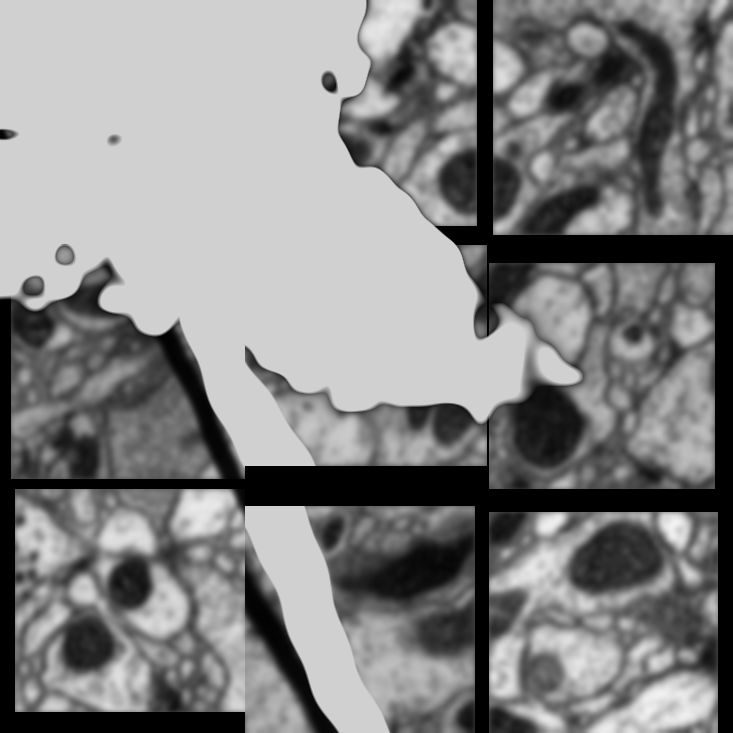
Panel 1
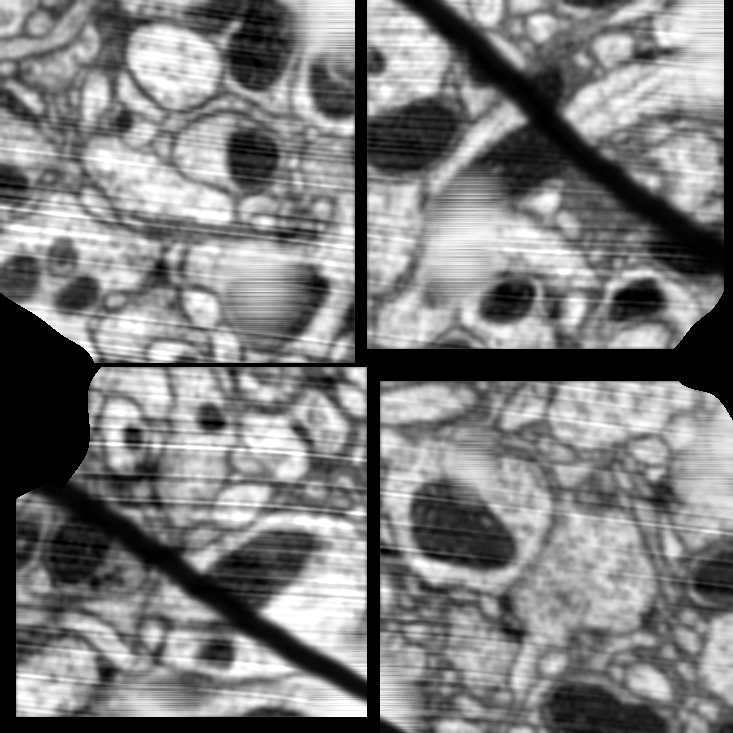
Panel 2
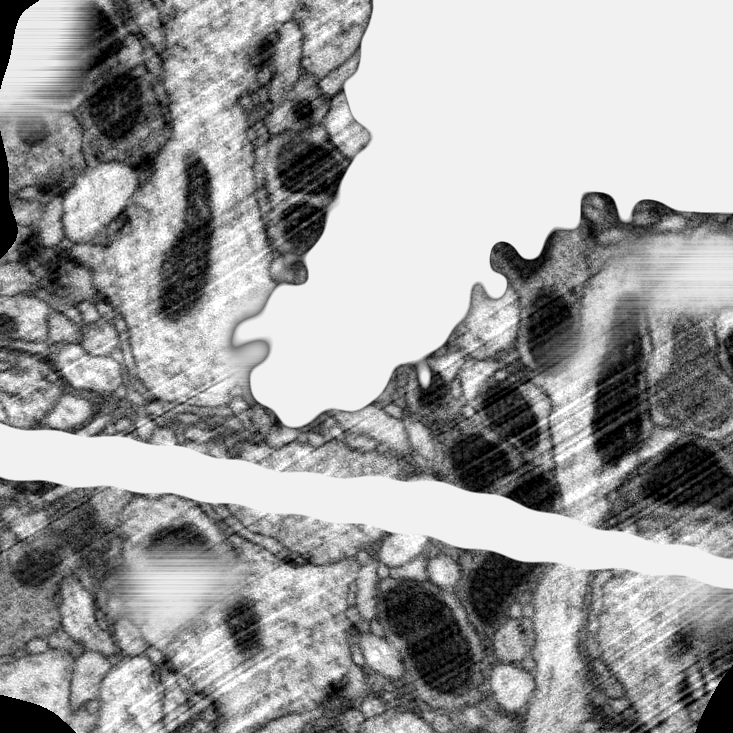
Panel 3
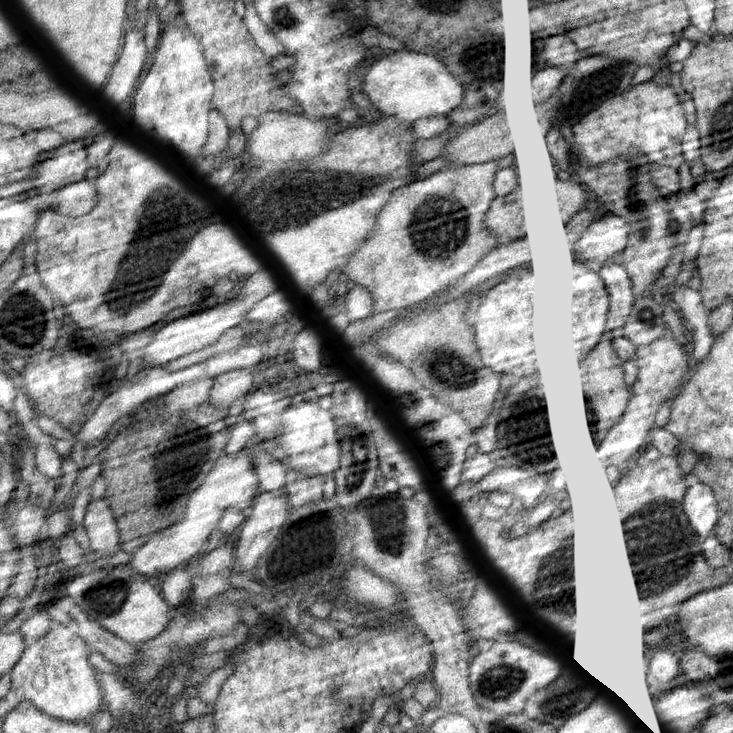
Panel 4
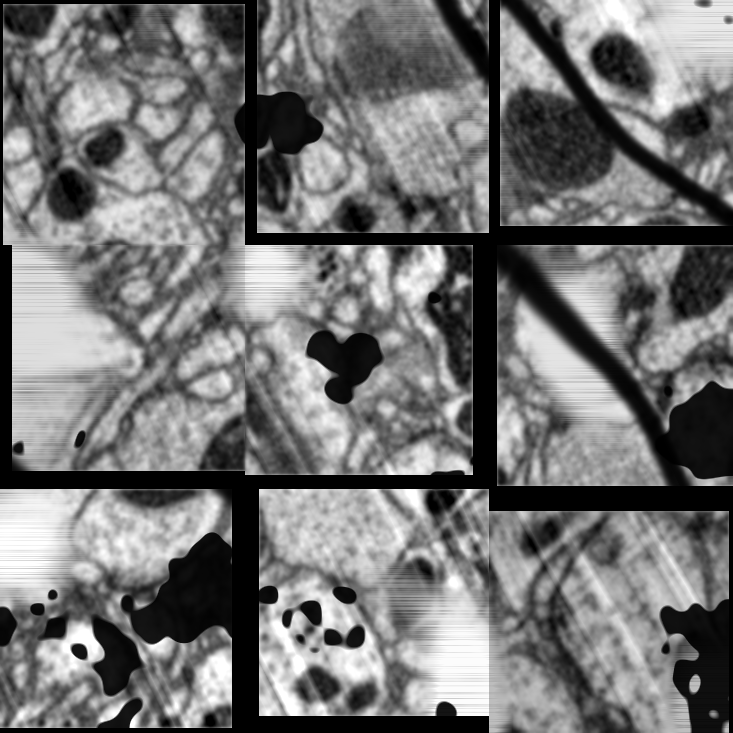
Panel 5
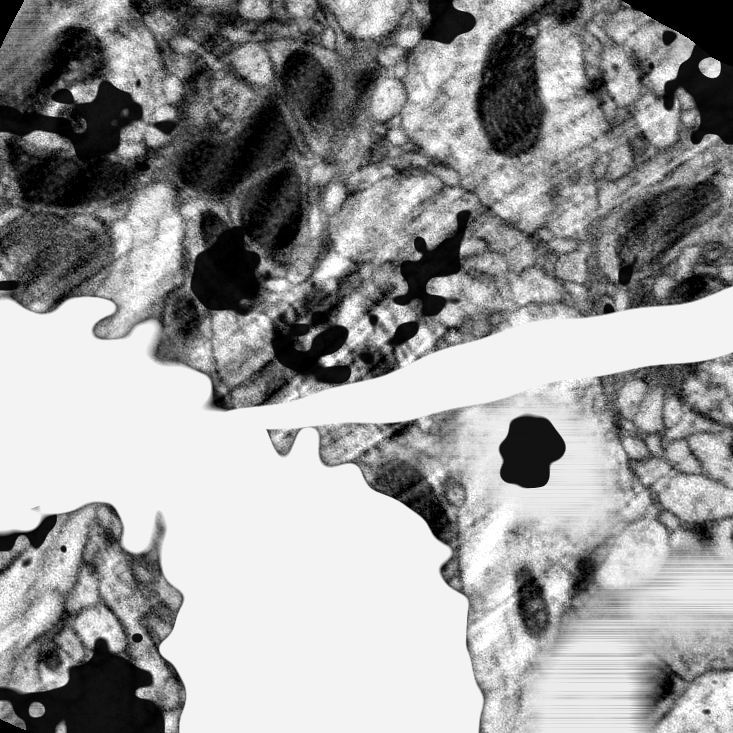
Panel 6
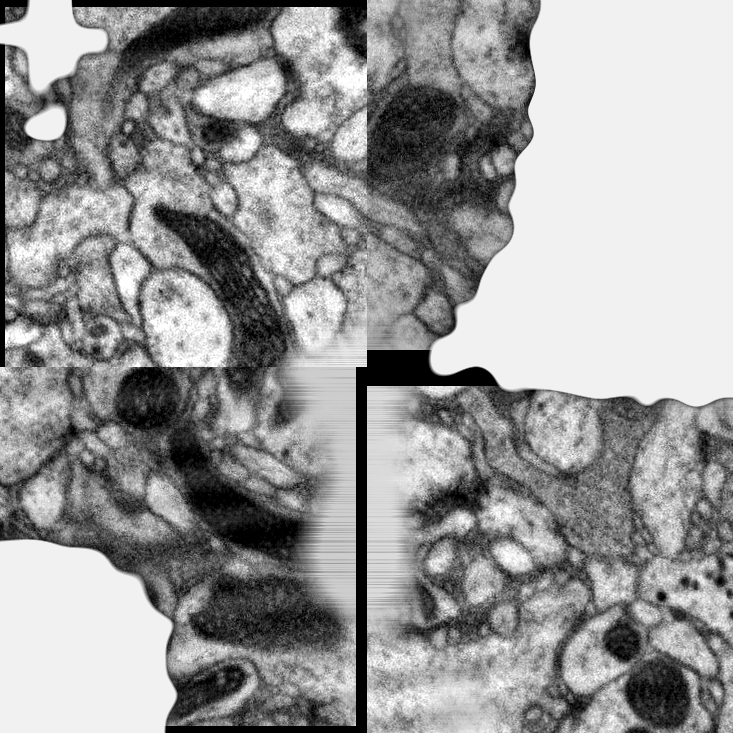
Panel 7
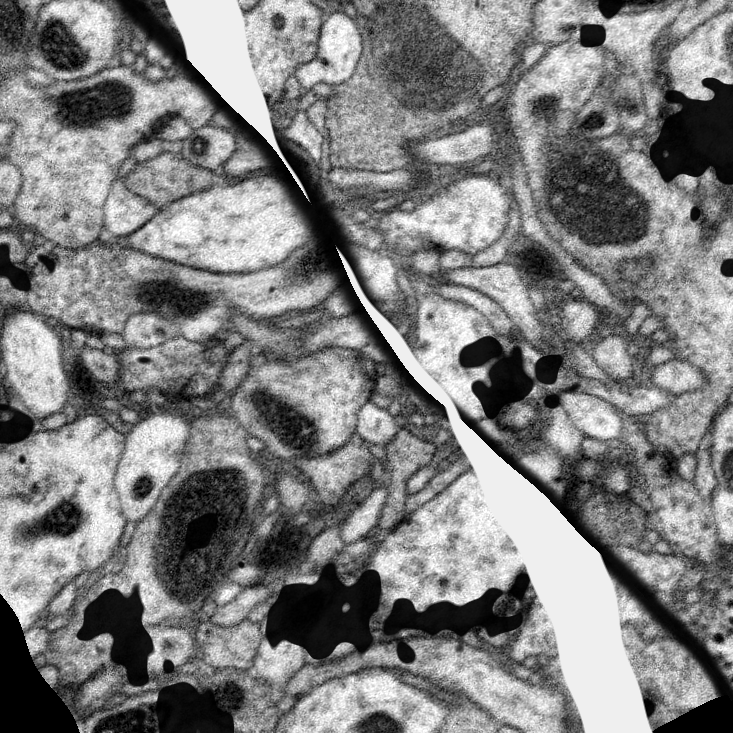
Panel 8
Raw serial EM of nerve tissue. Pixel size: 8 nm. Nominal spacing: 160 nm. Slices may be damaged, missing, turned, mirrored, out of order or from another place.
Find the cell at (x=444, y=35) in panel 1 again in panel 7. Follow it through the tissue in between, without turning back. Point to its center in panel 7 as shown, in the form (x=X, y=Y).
(x=248, y=96)

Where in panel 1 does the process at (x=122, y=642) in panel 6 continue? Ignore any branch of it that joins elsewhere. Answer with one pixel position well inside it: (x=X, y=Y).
(x=674, y=523)

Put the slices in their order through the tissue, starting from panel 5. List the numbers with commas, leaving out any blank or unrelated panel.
5, 8, 7, 1, 4, 2, 3, 6

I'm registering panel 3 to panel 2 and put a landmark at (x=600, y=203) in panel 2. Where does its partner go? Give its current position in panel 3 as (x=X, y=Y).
(x=685, y=463)

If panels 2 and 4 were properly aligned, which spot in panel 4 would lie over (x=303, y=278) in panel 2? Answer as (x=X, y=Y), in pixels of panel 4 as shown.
(x=563, y=569)

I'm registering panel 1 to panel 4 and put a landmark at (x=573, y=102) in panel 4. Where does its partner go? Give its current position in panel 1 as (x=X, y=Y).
(x=593, y=77)

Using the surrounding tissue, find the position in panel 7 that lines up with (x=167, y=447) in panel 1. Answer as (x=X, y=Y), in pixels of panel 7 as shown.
(x=574, y=476)

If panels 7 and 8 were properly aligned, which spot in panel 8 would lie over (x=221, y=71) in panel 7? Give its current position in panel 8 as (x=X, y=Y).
(x=12, y=387)

